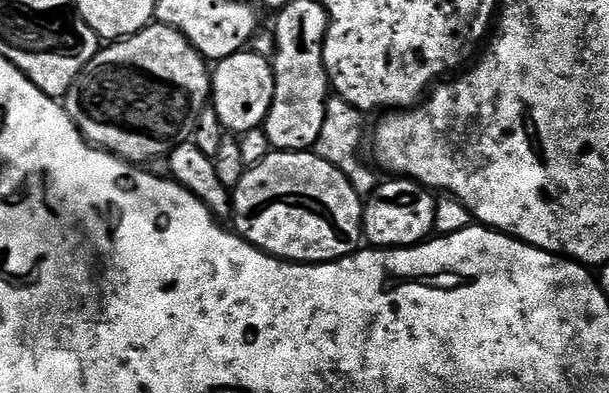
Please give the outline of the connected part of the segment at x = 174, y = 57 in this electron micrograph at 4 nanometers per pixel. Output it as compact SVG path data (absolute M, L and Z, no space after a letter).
M154 22L124 40L106 43L77 75L63 97L63 107L93 147L103 148L112 156L131 164L145 166L148 160L168 157L176 144L192 137L199 113L206 107L210 96L211 68L207 61L193 49L183 34L179 34L179 30Z

